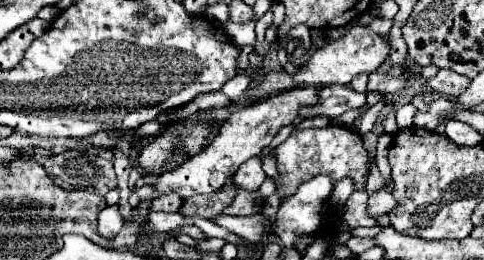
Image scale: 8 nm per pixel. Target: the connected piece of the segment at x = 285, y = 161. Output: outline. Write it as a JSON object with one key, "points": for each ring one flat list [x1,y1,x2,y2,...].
{"points":[[327,125,323,129,295,129,281,145,277,145,275,155,279,169,279,179,275,181,279,197,293,195,303,181,309,181,317,175,329,175,335,181,343,177,351,177,355,189,365,187,367,151,363,147,361,135,353,129,337,127,337,125]]}

